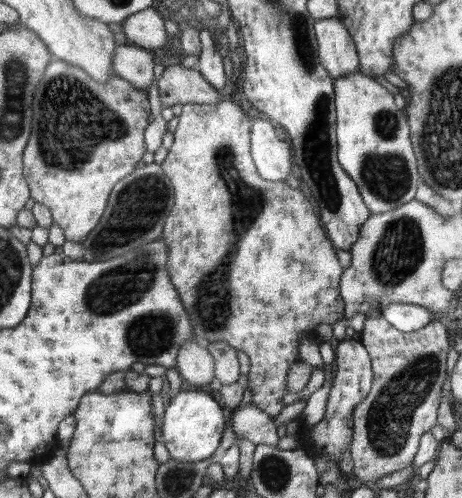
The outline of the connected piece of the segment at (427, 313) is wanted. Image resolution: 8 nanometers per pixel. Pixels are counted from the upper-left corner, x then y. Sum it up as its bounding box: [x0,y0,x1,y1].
[377,302,437,332]

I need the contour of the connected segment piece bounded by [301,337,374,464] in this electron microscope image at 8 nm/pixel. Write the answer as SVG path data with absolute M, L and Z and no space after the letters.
M347 337L336 346L334 364L333 382L331 391L329 392L329 400L327 401L327 411L324 418L315 425L303 426L302 438L303 445L310 441L314 443L313 452L309 453L314 456L328 457L334 463L340 464L343 458L343 451L350 449L350 441L352 441L352 413L353 409L366 398L372 387L374 374L371 370L371 358L369 352L364 345L358 340Z

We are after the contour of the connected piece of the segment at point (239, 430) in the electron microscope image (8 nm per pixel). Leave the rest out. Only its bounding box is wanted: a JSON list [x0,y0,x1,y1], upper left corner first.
[229,404,280,446]

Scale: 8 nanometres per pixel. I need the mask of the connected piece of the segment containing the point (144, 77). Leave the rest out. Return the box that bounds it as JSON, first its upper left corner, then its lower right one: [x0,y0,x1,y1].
[112,44,155,94]

